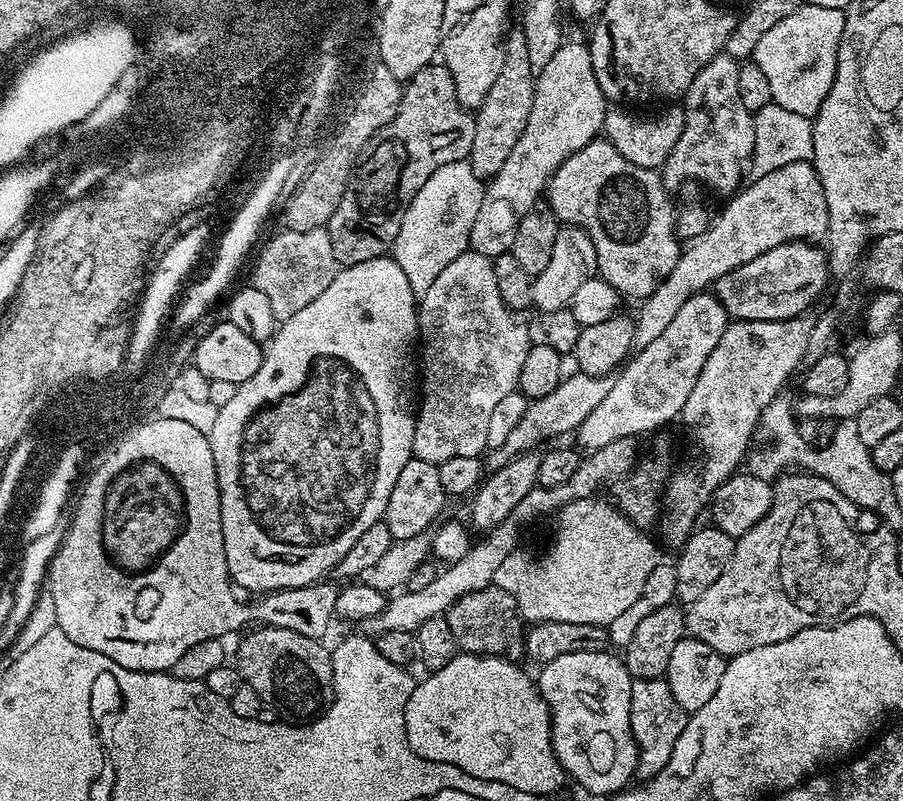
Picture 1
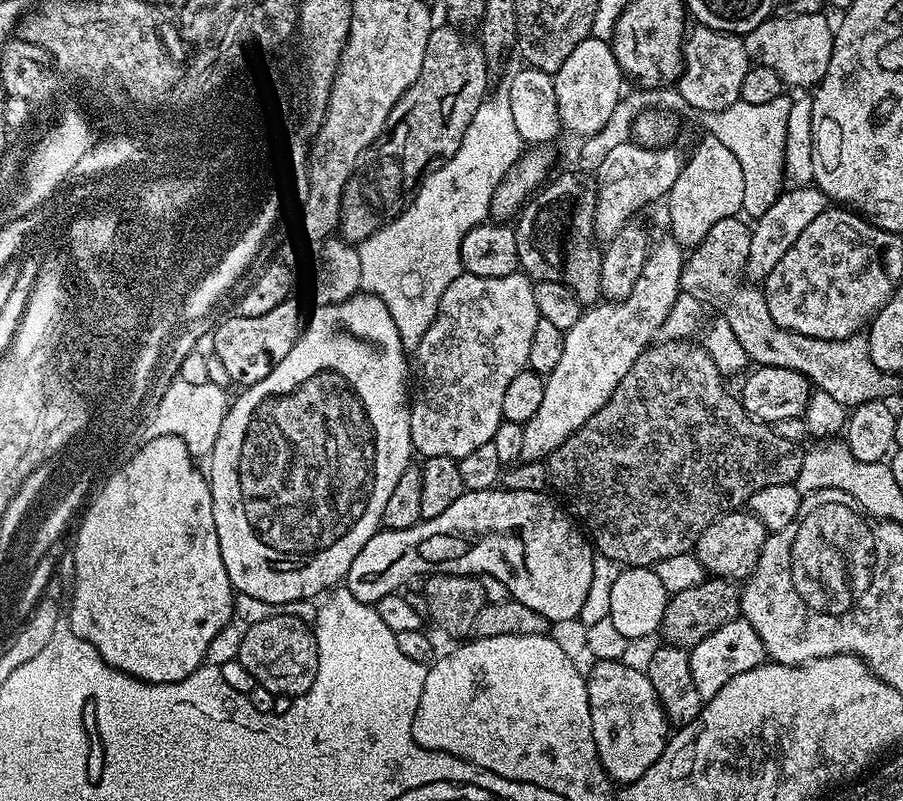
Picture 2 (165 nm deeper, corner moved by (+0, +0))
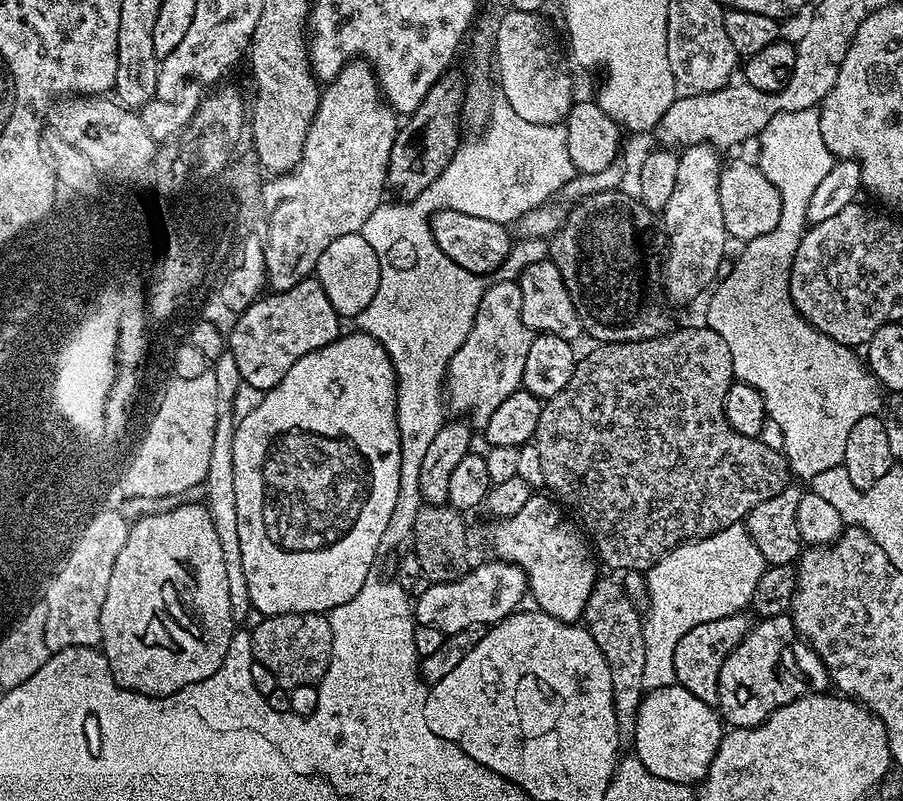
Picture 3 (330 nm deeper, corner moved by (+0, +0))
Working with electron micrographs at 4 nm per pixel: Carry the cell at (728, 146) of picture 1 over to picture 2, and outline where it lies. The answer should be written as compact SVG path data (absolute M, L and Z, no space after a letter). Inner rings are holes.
M702 23L695 27L689 27L684 38L684 70L678 87L689 109L715 114L740 99L742 78L746 78L750 67L748 51L737 33L719 32Z

